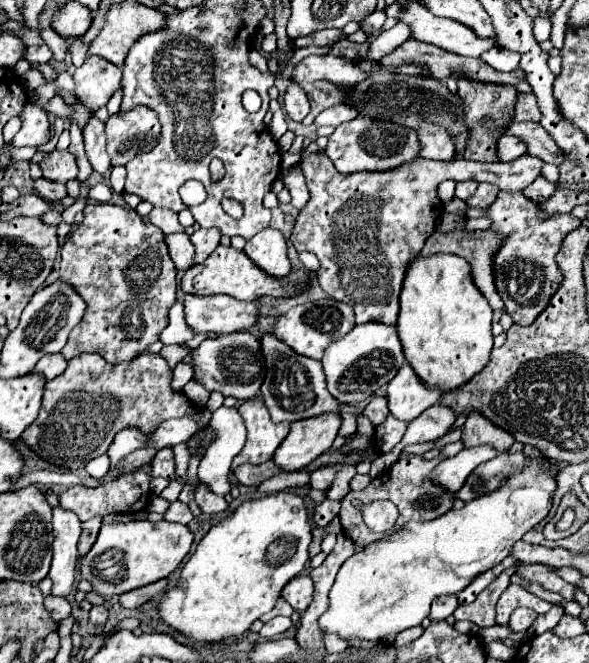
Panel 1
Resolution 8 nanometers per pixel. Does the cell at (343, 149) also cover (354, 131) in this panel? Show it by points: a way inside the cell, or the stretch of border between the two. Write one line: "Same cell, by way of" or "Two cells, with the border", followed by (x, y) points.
Same cell, by way of (342, 147)

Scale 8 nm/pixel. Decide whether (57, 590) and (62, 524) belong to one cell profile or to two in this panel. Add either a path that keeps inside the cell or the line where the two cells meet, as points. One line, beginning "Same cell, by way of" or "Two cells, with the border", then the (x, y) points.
Same cell, by way of (65, 558)

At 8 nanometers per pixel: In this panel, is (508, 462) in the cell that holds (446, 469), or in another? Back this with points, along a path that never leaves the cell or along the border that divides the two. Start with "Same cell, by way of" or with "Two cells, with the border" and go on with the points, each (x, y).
Two cells, with the border (454, 493), (463, 487), (467, 476), (477, 466), (480, 466), (487, 460), (492, 460), (498, 453)

